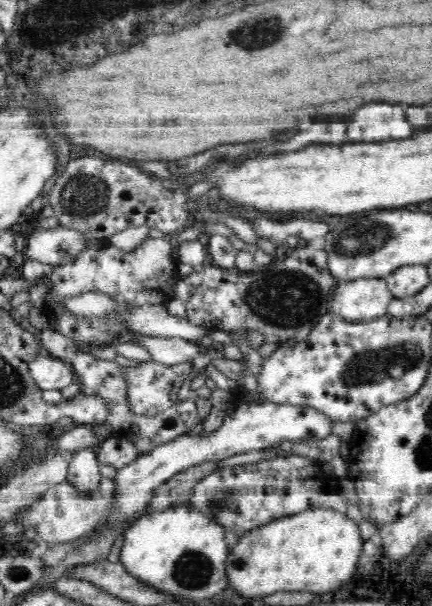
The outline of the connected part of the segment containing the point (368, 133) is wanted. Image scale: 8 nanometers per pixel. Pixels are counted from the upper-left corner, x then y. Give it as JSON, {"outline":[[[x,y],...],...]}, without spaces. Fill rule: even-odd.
{"outline":[[[368,103],[360,107],[346,125],[348,142],[388,142],[408,139],[416,132],[402,105]]]}

